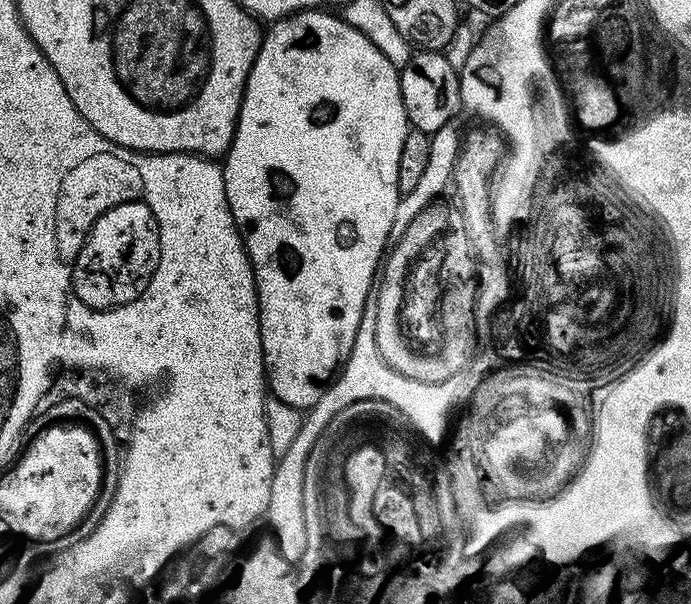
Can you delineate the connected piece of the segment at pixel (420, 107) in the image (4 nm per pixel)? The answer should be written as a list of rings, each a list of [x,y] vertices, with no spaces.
[[[416,50],[413,51],[410,62],[406,62],[399,69],[402,102],[406,106],[409,125],[429,134],[442,130],[442,126],[452,124],[456,111],[461,111],[462,108],[457,65],[452,65],[444,55],[443,51]]]

